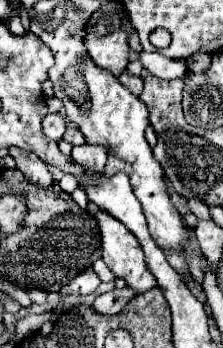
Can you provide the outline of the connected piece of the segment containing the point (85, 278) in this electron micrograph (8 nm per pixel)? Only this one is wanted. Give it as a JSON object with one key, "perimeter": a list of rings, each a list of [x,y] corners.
{"perimeter":[[[87,268],[87,270],[83,270],[69,286],[65,286],[65,288],[61,290],[61,294],[71,292],[71,294],[87,296],[87,294],[91,294],[99,284],[101,284],[101,280],[99,280],[99,276],[93,272],[93,268]]]}

